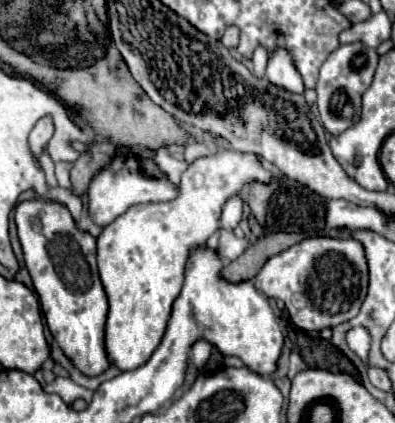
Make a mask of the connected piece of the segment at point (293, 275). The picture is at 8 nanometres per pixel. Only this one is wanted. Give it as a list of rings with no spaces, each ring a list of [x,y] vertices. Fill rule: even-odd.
[[[317,236],[317,238],[301,240],[299,244],[279,252],[277,256],[273,256],[265,262],[261,272],[255,276],[255,288],[269,298],[283,300],[287,304],[291,318],[293,318],[293,324],[305,332],[321,332],[323,328],[339,326],[339,324],[351,320],[353,316],[357,316],[357,312],[365,300],[365,294],[367,294],[367,260],[365,260],[363,246],[353,238],[341,240],[341,238]],[[295,292],[303,292],[311,304],[307,308],[295,308],[291,302],[291,296]]]

